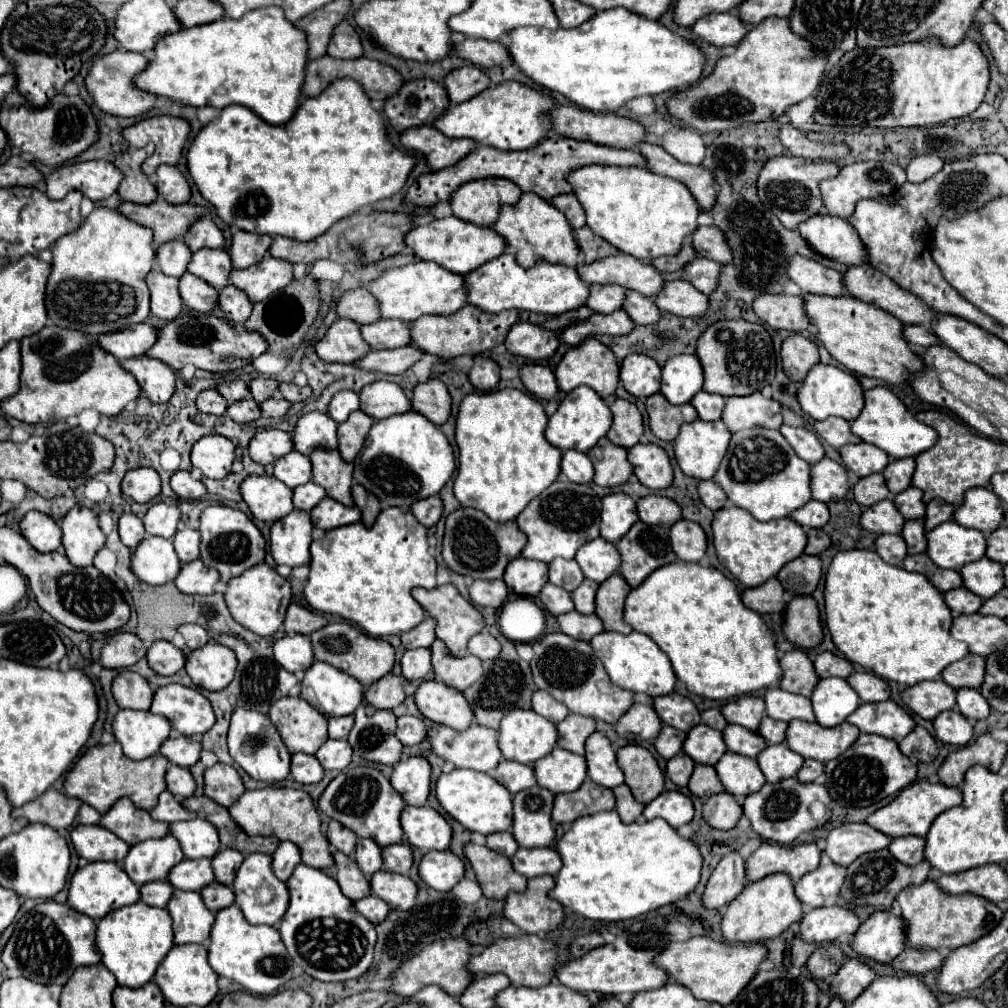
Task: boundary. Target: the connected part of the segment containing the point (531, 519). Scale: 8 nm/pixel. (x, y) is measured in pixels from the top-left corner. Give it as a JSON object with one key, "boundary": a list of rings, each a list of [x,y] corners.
{"boundary":[[[560,478],[518,514],[516,524],[528,536],[528,542],[522,550],[524,558],[550,562],[560,556],[570,560],[582,544],[600,536],[600,498],[588,484],[574,484]]]}

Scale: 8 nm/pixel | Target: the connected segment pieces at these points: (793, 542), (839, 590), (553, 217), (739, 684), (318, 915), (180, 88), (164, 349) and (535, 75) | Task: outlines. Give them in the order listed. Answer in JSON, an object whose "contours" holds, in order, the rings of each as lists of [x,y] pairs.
{"contours":[[[[726,504],[714,514],[712,534],[720,564],[746,588],[760,586],[768,578],[776,576],[778,570],[786,562],[798,558],[806,546],[806,534],[802,526],[796,524],[792,518],[758,522],[750,512],[732,504]]],[[[846,550],[832,558],[824,578],[824,610],[826,626],[836,648],[850,662],[860,664],[884,680],[894,680],[906,686],[934,680],[948,664],[964,658],[968,652],[964,642],[950,636],[952,614],[944,604],[942,594],[922,574],[890,566],[872,550]]],[[[522,194],[514,206],[500,208],[498,222],[492,226],[492,230],[496,230],[498,234],[506,238],[508,246],[516,250],[518,264],[524,268],[532,266],[536,260],[542,260],[542,258],[554,264],[566,264],[566,266],[578,264],[580,246],[574,238],[572,226],[568,226],[566,216],[558,208],[552,208],[550,202],[546,202],[544,198],[536,194]]],[[[674,562],[658,568],[628,594],[624,622],[636,632],[650,636],[660,650],[668,654],[676,678],[682,680],[690,692],[700,692],[698,696],[702,698],[712,696],[712,700],[728,700],[772,684],[778,686],[782,680],[782,668],[768,626],[760,614],[742,604],[736,584],[716,568],[704,568],[692,562]]],[[[298,864],[294,868],[292,876],[286,880],[286,886],[290,892],[290,906],[280,920],[278,932],[282,936],[282,942],[288,950],[288,954],[292,956],[294,964],[300,966],[308,976],[322,980],[322,982],[344,982],[344,980],[362,976],[368,970],[368,966],[372,964],[372,952],[374,952],[374,944],[376,944],[374,924],[370,924],[364,916],[360,916],[356,912],[352,900],[348,900],[340,892],[338,882],[332,876],[324,874],[322,870]]],[[[258,8],[238,20],[224,18],[212,24],[184,28],[156,44],[154,58],[136,76],[136,86],[156,96],[168,96],[190,106],[242,104],[268,124],[286,124],[300,106],[308,40],[286,20],[282,8]]],[[[198,314],[190,318],[176,318],[168,322],[160,332],[156,344],[146,352],[146,356],[158,358],[174,370],[182,370],[186,364],[194,364],[196,368],[208,372],[228,372],[240,370],[250,364],[254,358],[268,350],[268,342],[258,332],[242,330],[238,332],[228,320],[218,318],[214,314]]],[[[626,8],[596,12],[594,18],[572,30],[558,28],[550,32],[542,28],[516,28],[506,36],[508,50],[526,76],[530,76],[546,90],[560,92],[580,108],[592,112],[616,112],[628,100],[638,96],[656,96],[670,90],[684,90],[700,82],[706,64],[706,54],[696,42],[682,38],[658,20],[648,20],[636,12],[628,12]]]]}

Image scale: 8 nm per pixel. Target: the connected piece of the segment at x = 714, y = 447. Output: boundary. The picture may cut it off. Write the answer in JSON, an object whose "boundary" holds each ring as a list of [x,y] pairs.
{"boundary":[[[694,420],[682,424],[674,440],[674,456],[686,476],[696,480],[710,480],[728,448],[730,432],[724,422]]]}

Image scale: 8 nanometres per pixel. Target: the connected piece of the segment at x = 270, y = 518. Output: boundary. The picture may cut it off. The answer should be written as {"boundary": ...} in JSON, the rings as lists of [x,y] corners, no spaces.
{"boundary":[[[248,476],[240,484],[240,494],[252,516],[262,522],[276,522],[294,510],[292,490],[274,476]]]}

